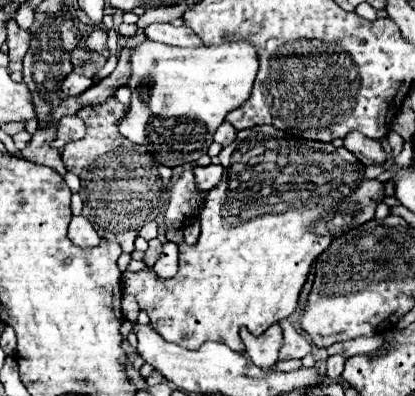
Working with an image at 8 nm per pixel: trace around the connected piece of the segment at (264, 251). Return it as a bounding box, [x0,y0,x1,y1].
[123,169,383,353]

